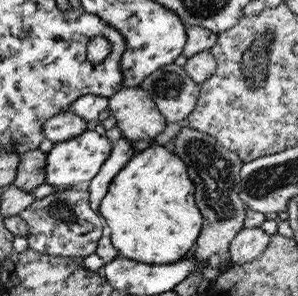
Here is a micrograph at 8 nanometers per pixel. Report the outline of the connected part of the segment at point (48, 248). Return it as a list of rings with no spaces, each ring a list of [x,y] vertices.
[[[59,189],[46,197],[35,199],[17,216],[27,227],[28,247],[40,254],[62,257],[86,257],[93,253],[96,242],[105,228],[103,219],[89,206],[87,191]]]

